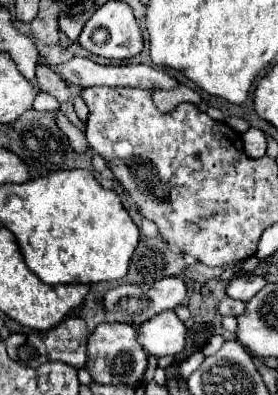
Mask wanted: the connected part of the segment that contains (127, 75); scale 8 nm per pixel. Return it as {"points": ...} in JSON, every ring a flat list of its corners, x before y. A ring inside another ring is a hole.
{"points":[[72,58,68,64,60,68,64,78,82,88,92,86,130,86,142,90,174,90,178,88,178,80,174,80,164,70,152,68,148,64,132,64,132,66,104,66,96,64,90,58]]}

